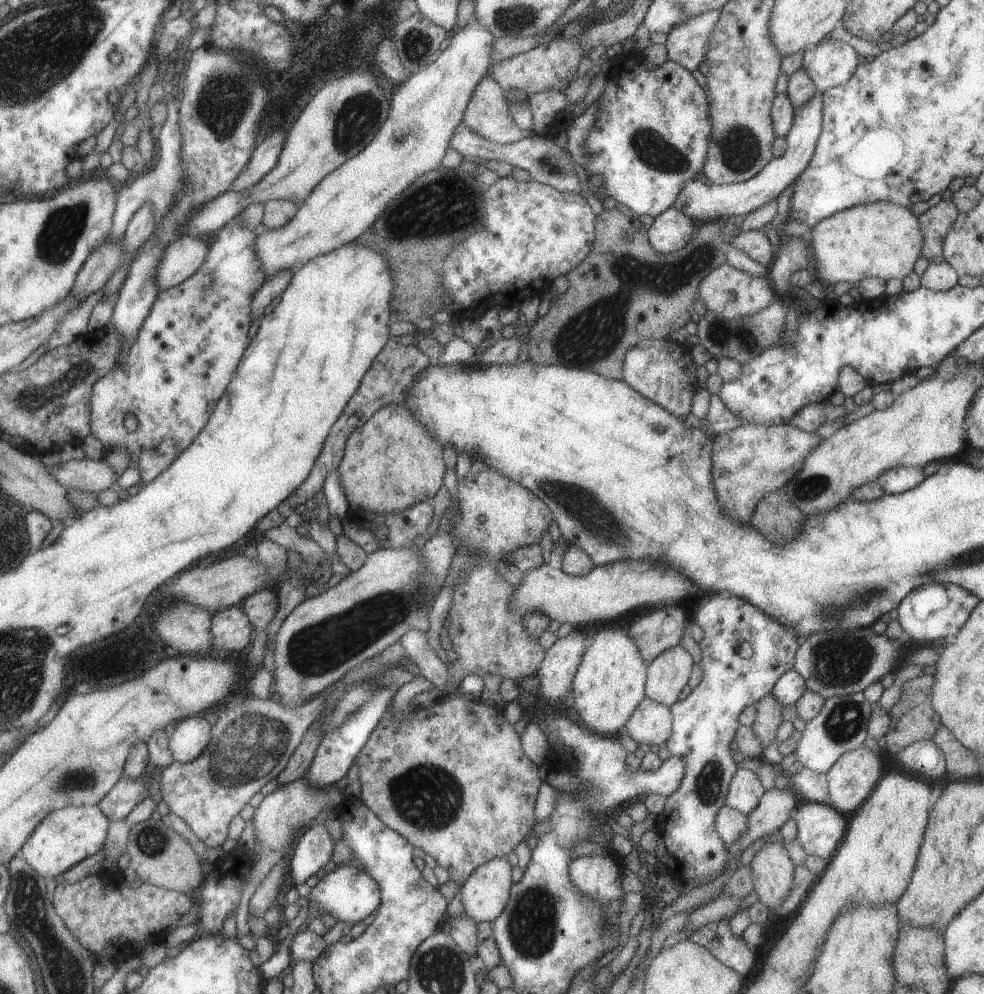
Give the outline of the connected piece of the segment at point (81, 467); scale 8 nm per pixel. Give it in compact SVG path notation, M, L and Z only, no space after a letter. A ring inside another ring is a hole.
M72 460L62 463L52 476L65 488L80 489L98 494L107 488L116 488L119 477L107 460Z

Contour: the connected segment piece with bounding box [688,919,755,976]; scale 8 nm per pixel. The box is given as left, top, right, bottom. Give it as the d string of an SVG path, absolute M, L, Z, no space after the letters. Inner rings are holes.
M721 919L703 925L695 929L688 940L708 950L721 964L739 976L745 976L755 964L755 948L748 945L744 938L733 938L728 921Z

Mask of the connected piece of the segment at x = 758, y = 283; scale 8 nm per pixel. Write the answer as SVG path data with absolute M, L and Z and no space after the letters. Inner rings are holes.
M727 263L714 268L700 281L698 293L706 310L725 320L755 314L764 309L774 298L774 290L765 278L748 275Z

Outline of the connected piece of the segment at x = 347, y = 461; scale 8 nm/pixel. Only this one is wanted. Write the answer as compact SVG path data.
M388 404L376 410L373 416L356 428L345 441L344 453L336 468L338 484L350 510L371 513L394 513L408 509L431 498L442 485L445 466L442 446L419 424L402 404Z

